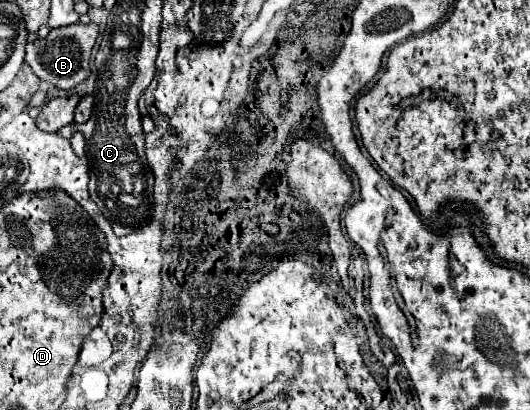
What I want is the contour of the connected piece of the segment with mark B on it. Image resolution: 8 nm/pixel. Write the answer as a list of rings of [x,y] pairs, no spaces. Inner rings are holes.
[[[70,24],[64,28],[50,30],[44,40],[36,40],[26,44],[26,64],[34,70],[34,74],[48,82],[50,86],[70,90],[76,84],[84,82],[90,76],[90,56],[98,38],[98,24]]]

